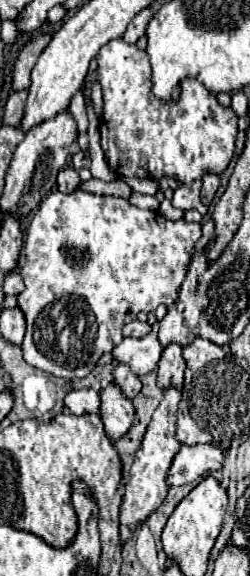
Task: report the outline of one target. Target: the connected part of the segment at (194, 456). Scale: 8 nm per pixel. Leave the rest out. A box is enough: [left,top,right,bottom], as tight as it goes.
[168,445,224,485]

